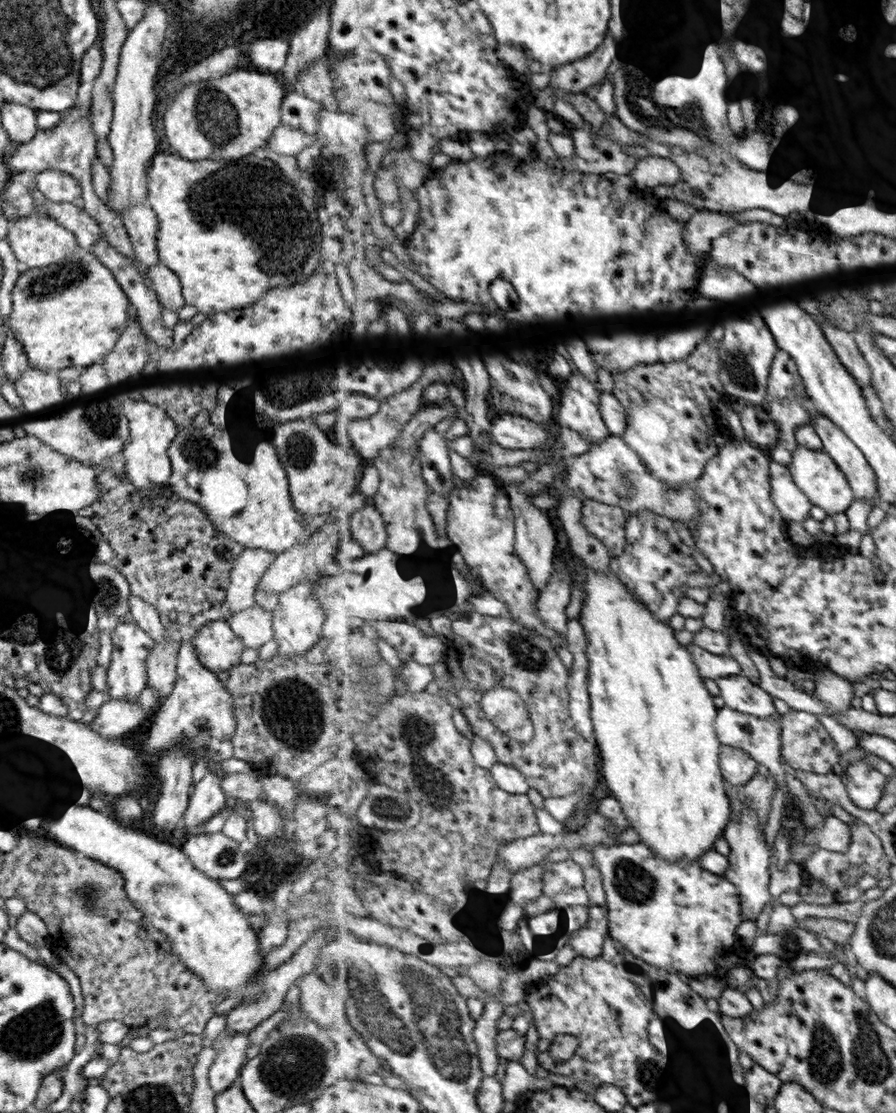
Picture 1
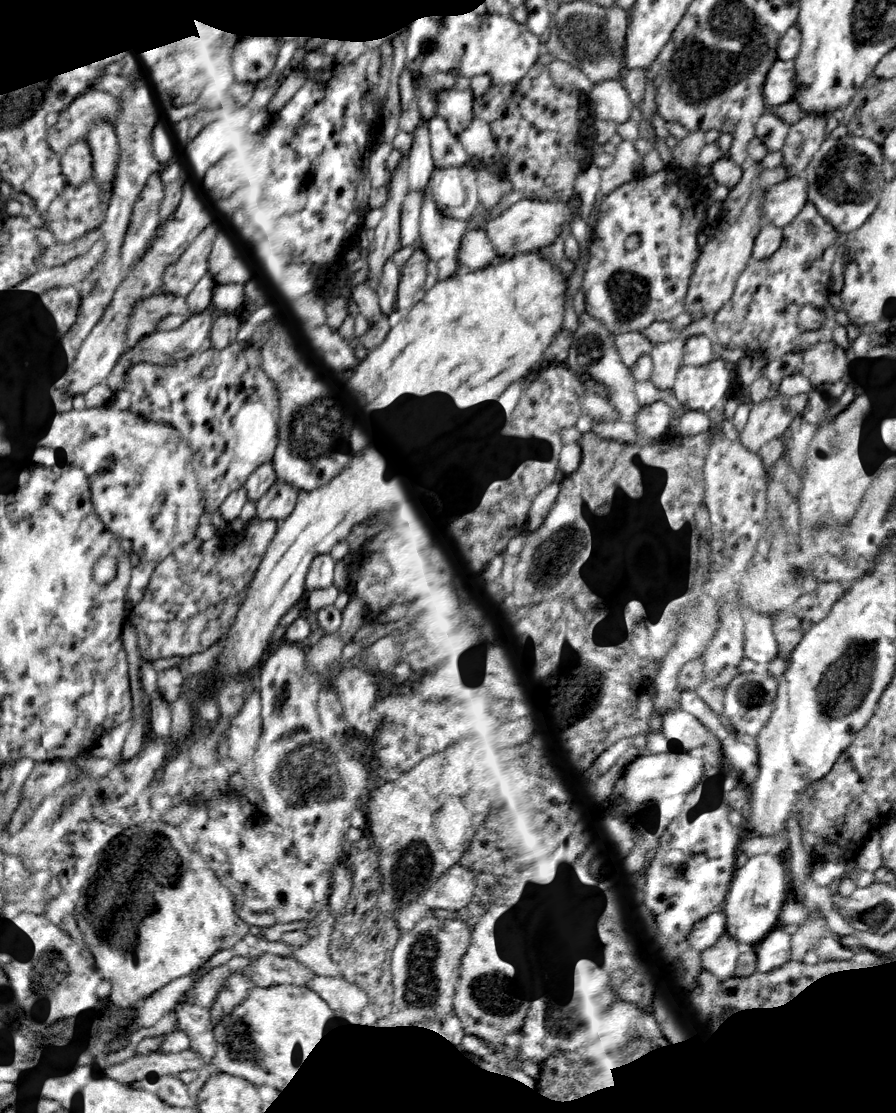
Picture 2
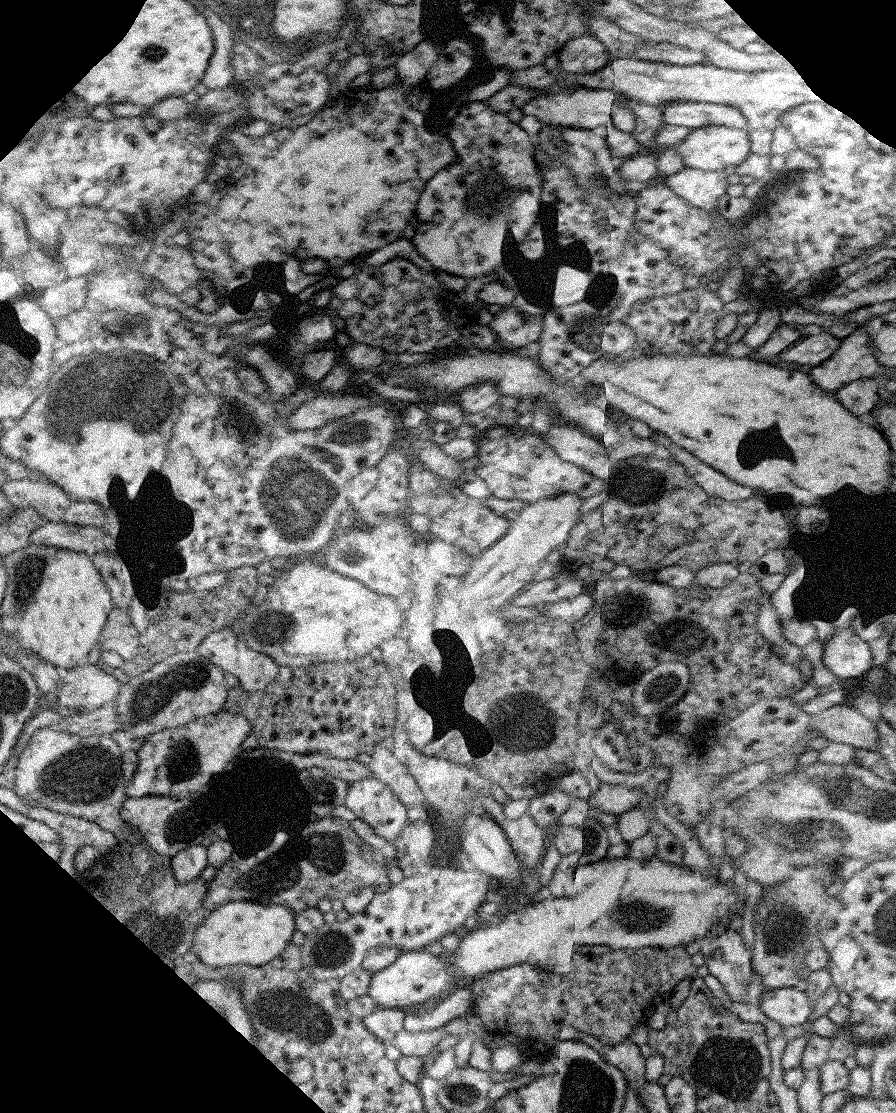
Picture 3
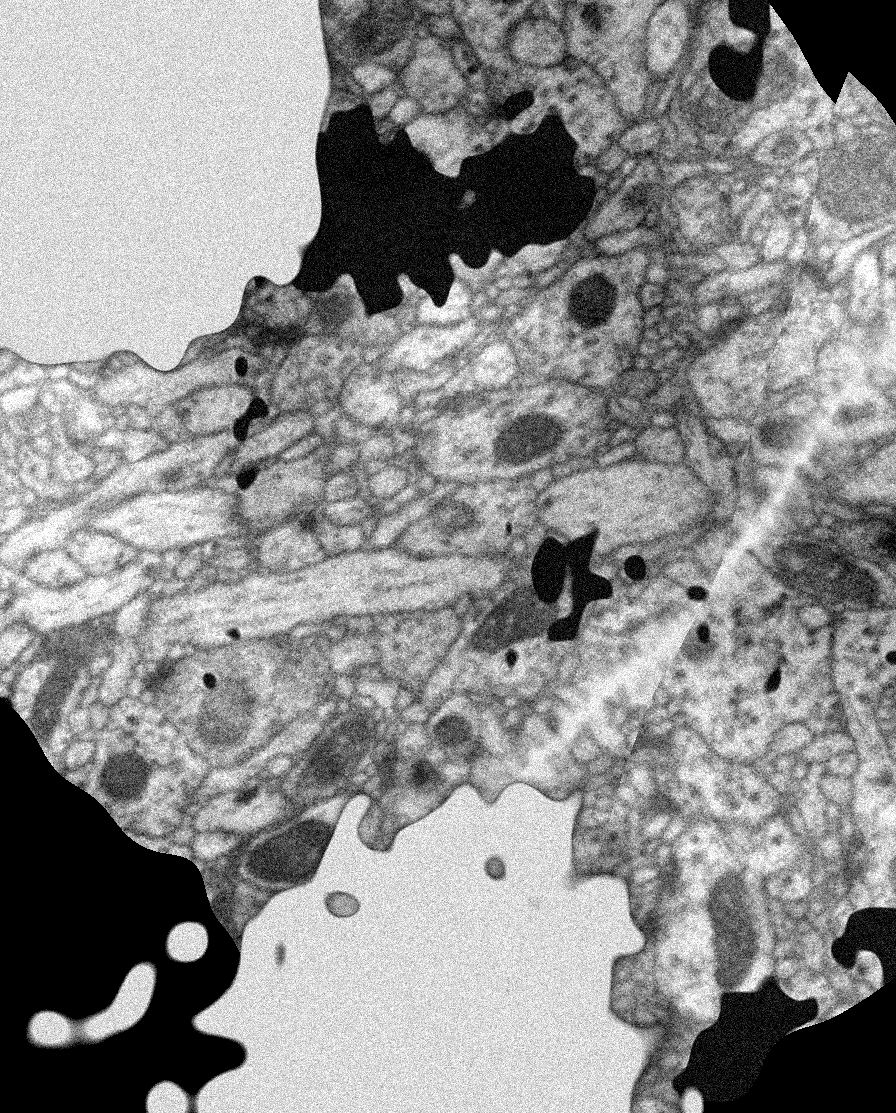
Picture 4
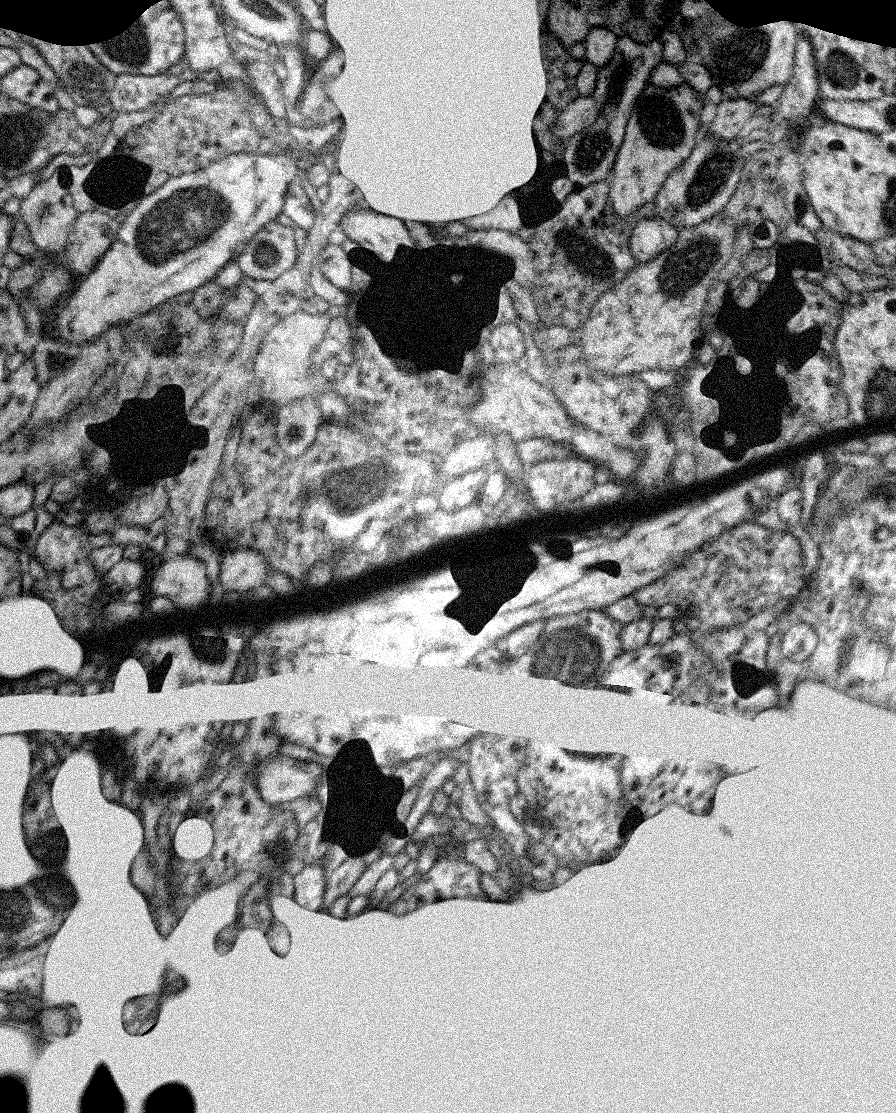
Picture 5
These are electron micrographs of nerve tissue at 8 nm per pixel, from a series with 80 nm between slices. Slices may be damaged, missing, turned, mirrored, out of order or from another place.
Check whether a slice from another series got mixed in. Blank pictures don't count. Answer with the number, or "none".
4

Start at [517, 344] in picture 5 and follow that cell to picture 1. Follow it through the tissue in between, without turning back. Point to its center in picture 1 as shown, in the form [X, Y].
[254, 627]

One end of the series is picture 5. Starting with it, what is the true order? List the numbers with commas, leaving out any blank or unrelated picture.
5, 2, 3, 1

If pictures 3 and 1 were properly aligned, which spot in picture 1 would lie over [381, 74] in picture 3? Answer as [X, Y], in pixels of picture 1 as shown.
[687, 202]

